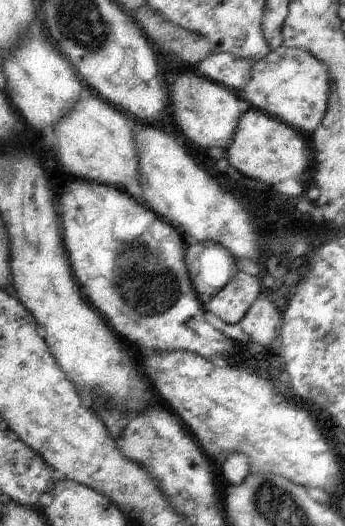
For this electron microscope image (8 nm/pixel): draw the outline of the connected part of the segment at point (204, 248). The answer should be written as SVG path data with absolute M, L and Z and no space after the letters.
M211 241L187 246L185 264L192 285L202 299L217 295L239 271L233 255Z

